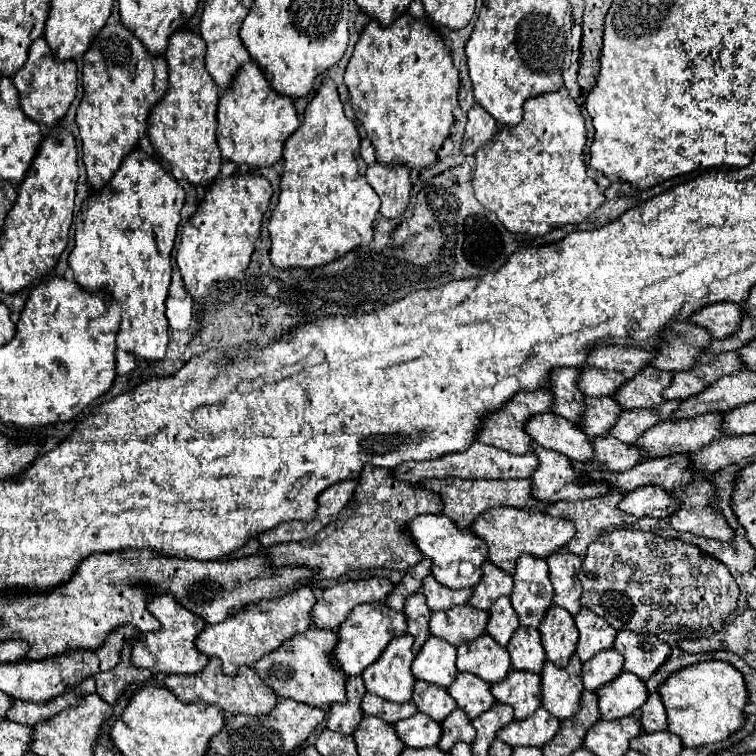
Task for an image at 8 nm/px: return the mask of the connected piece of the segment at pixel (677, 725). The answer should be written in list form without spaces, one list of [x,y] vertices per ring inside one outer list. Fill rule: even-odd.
[[[705,661],[689,665],[677,675],[671,675],[667,683],[659,687],[661,701],[667,709],[669,731],[679,735],[685,747],[705,747],[711,743],[721,743],[745,725],[745,705],[749,703],[749,693],[741,671],[725,661]]]

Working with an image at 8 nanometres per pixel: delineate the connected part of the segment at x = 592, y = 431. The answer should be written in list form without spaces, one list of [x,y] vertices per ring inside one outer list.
[[[585,397],[585,405],[585,421],[581,421],[581,427],[585,427],[591,439],[605,437],[623,413],[623,407],[613,397]]]

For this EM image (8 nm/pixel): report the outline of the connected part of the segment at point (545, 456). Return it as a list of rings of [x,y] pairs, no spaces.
[[[535,443],[535,455],[539,455],[539,469],[533,479],[533,495],[543,503],[577,501],[607,495],[613,489],[599,481],[581,481],[581,473],[571,467],[571,459],[557,451],[545,451]]]

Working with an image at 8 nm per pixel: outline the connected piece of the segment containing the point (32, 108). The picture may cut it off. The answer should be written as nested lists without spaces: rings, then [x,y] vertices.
[[[37,39],[29,49],[29,59],[13,77],[13,83],[19,91],[21,107],[29,119],[45,127],[57,127],[63,115],[67,113],[69,105],[77,93],[77,67],[73,61],[55,61],[45,39]]]

